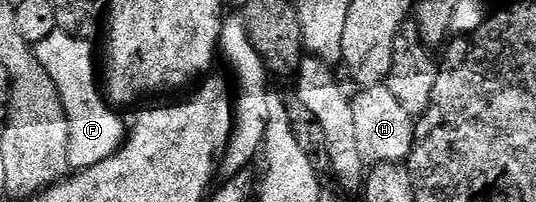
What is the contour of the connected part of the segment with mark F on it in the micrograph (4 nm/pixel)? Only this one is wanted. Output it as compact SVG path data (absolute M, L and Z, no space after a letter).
M60 29L33 47L44 72L58 89L62 107L68 120L68 164L71 171L87 170L122 149L128 133L127 123L119 111L112 108L100 89L100 74L94 71L94 50L84 38L65 34Z

